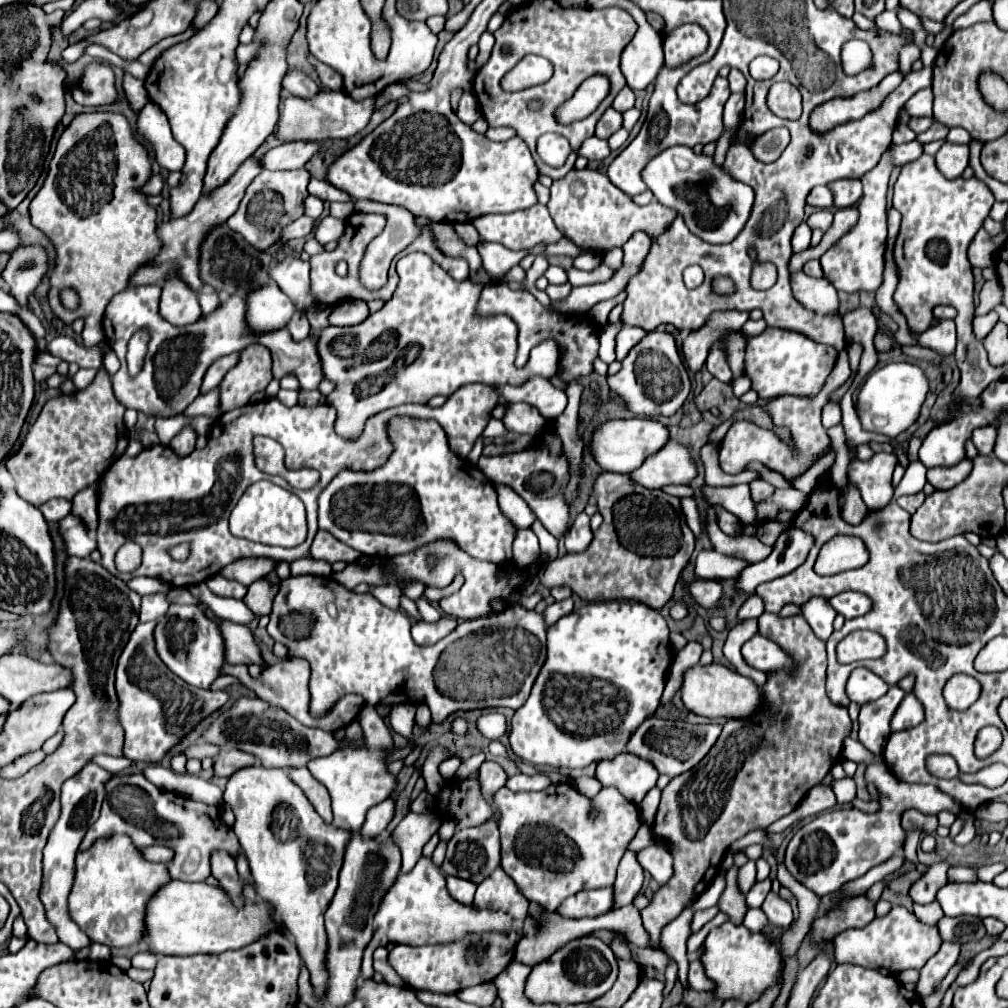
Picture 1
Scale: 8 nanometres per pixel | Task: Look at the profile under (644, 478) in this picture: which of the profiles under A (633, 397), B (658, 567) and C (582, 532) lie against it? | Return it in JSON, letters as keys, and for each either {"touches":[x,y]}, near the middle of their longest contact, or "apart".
{"A":"apart","B":{"touches":[642,484]},"C":"apart"}

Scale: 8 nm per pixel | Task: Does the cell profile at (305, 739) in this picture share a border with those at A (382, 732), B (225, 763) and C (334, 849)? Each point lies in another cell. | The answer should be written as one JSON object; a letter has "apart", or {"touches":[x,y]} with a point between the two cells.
{"A":{"touches":[341,743]},"B":{"touches":[245,752]},"C":{"touches":[274,767]}}

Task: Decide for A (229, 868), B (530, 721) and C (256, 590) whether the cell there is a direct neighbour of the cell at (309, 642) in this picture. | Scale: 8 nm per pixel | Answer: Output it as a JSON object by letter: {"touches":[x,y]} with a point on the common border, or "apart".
{"A":"apart","B":{"touches":[539,671]},"C":{"touches":[273,599]}}

